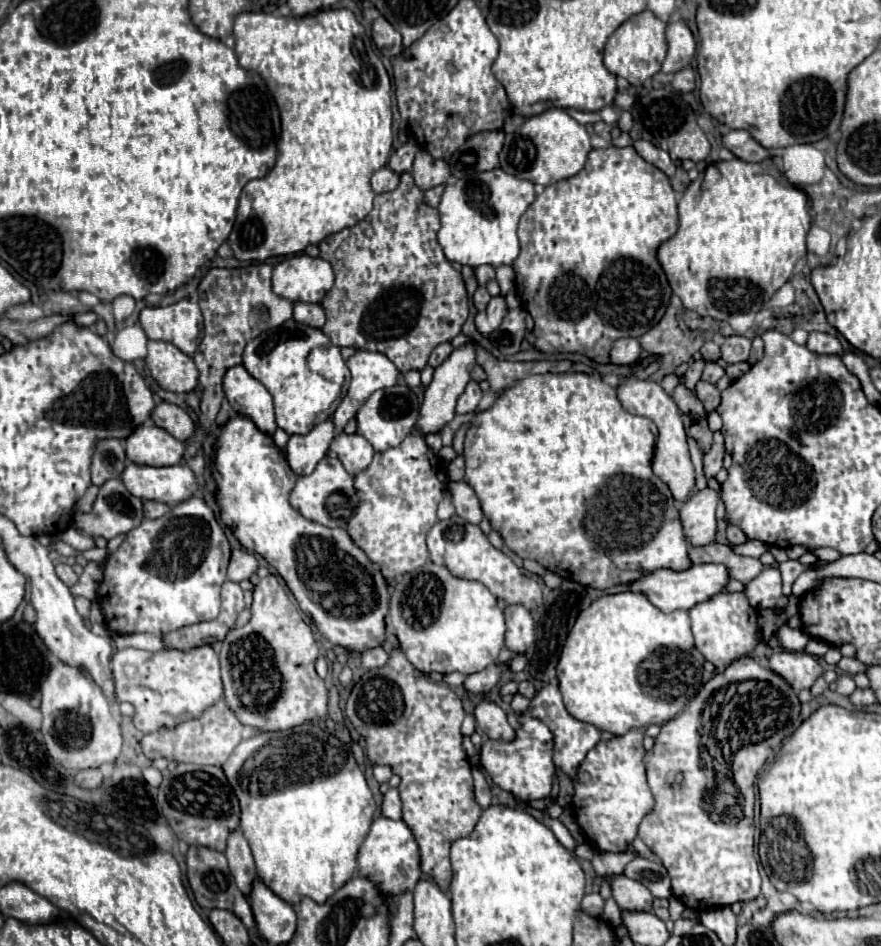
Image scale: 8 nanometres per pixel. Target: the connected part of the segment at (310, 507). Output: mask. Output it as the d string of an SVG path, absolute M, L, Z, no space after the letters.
M324 457L314 473L298 477L296 487L290 493L290 505L300 511L306 519L326 525L326 527L342 527L348 523L348 519L354 513L356 507L356 493L354 493L354 477L350 473L346 473L346 469L342 467L342 463L338 461L338 457Z

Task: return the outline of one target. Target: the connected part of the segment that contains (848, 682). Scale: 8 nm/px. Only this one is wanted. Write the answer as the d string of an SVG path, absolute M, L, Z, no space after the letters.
M842 675L842 677L838 677L836 685L838 685L836 691L838 691L840 695L852 695L852 693L856 691L856 683L854 683L854 679L852 679L850 675Z

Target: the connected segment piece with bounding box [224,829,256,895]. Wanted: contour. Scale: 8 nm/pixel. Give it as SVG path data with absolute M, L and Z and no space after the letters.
M234 831L228 837L228 847L224 851L228 863L230 863L230 871L238 883L238 889L248 895L250 893L250 885L256 877L256 867L254 867L254 859L250 853L250 845L246 841L246 837L242 835L242 831Z

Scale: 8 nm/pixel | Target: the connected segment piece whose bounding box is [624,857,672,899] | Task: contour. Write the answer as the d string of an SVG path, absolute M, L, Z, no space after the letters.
M636 857L632 863L626 865L624 875L630 877L630 879L640 881L642 885L646 885L654 897L660 897L660 899L672 897L670 875L668 875L668 871L662 863L646 861L646 859Z

